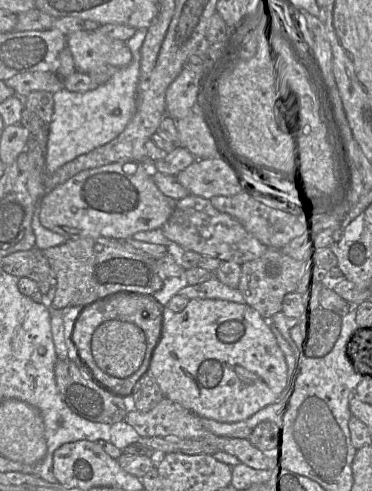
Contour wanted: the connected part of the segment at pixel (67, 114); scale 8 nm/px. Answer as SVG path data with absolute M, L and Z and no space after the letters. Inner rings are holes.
M137 29L136 33L126 41L132 53L132 61L126 67L118 69L106 83L87 92L62 89L53 93L54 110L49 125L45 160L48 174L76 157L110 142L128 125L137 106L141 47L146 34L146 29Z

